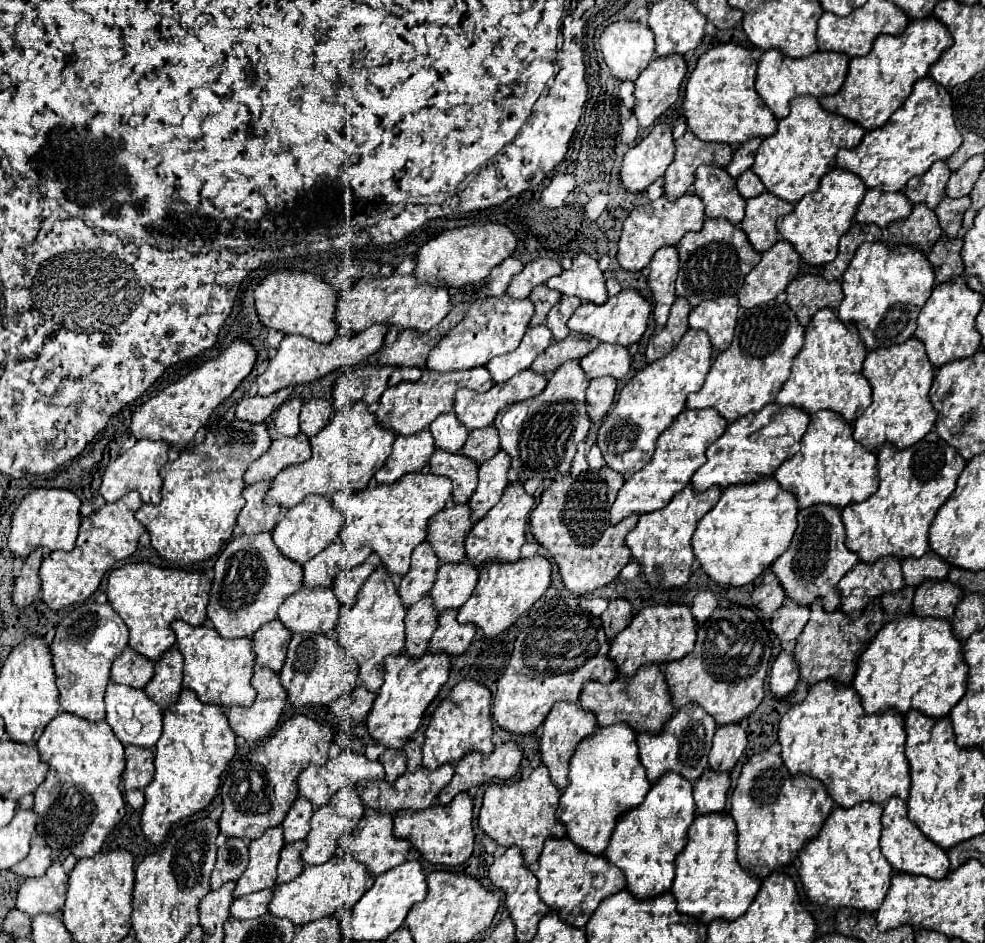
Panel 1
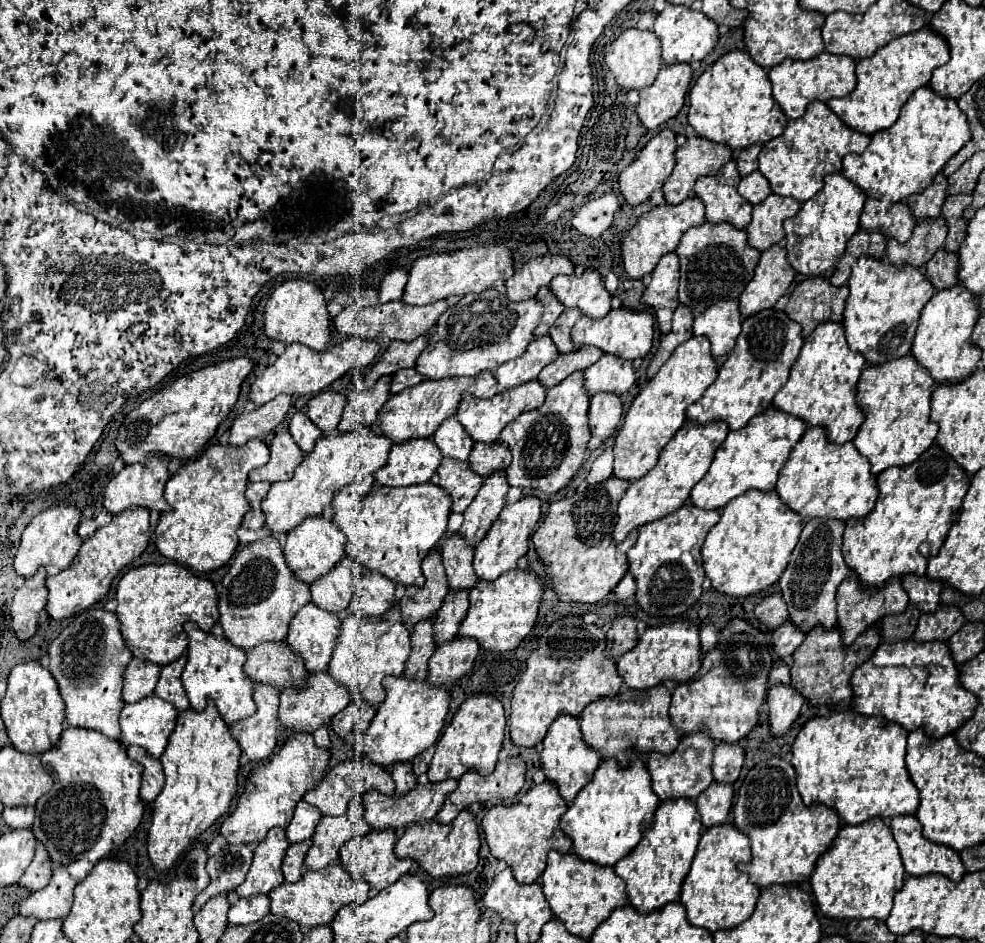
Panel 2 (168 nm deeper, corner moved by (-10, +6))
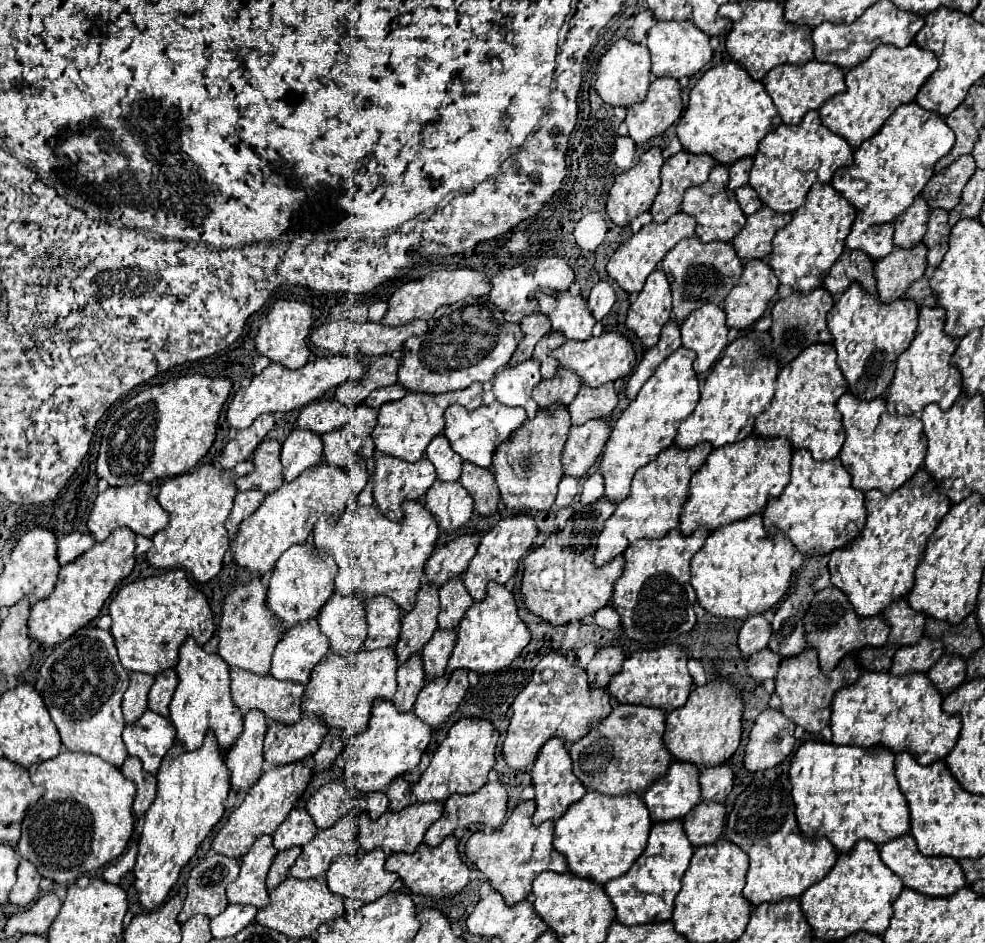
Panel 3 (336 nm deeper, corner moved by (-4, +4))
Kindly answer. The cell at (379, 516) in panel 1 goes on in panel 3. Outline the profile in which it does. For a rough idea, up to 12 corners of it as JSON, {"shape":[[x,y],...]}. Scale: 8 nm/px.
{"shape":[[419,500],[323,514],[335,590],[413,608],[439,524]]}

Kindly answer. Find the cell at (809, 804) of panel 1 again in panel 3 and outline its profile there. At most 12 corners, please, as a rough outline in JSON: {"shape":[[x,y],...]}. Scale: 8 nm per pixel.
{"shape":[[753,780],[725,836],[753,906],[801,896],[837,860],[799,830],[791,792]]}

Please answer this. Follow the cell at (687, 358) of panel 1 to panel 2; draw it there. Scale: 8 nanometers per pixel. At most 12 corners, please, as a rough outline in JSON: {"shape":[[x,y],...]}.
{"shape":[[707,338],[647,382],[615,436],[615,478],[645,476],[715,382]]}

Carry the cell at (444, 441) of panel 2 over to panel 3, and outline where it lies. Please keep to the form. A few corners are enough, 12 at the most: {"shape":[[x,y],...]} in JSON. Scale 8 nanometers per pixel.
{"shape":[[445,434],[431,440],[425,456],[439,480],[457,480],[463,460]]}

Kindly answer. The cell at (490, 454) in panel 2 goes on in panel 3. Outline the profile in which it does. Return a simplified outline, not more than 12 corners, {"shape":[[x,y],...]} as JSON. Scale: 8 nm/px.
{"shape":[[463,462],[459,482],[479,514],[493,514],[499,488],[491,468]]}

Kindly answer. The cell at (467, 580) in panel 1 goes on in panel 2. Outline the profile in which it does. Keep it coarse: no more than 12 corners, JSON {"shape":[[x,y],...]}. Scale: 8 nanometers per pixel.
{"shape":[[467,590],[449,592],[433,620],[435,644],[457,636],[469,608]]}

